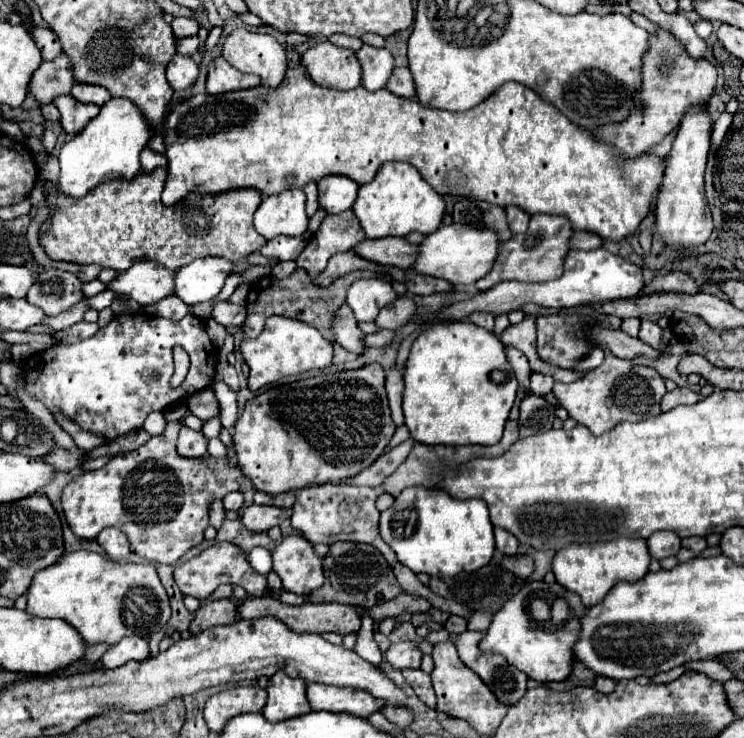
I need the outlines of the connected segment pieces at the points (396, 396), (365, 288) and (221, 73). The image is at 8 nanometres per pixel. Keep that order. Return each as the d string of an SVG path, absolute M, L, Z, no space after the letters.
M391 367L387 371L387 395L389 395L389 405L391 405L391 415L397 427L403 425L403 373L397 367Z
M359 279L349 287L347 305L353 309L357 321L375 321L379 311L397 297L385 279Z
M217 57L209 63L209 75L207 75L207 93L227 93L237 89L251 89L259 85L259 77L251 73L241 73L235 67L231 67L223 57Z

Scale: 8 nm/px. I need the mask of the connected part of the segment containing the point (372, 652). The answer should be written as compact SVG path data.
M363 623L363 625L361 625L361 631L359 631L359 635L357 635L357 643L355 643L353 651L355 651L361 659L365 659L367 663L371 663L371 665L381 665L383 655L381 655L379 645L377 645L375 639L373 639L373 623Z

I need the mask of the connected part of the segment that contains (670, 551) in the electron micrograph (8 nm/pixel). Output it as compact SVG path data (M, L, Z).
M661 531L651 535L651 539L647 539L649 543L649 553L655 559L665 559L665 557L673 557L679 553L681 549L681 537L671 533L671 531Z

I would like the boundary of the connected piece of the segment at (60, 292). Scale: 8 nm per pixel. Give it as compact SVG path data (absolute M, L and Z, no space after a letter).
M49 269L39 273L39 283L31 287L27 301L41 307L47 317L55 317L83 299L81 285L73 273Z

